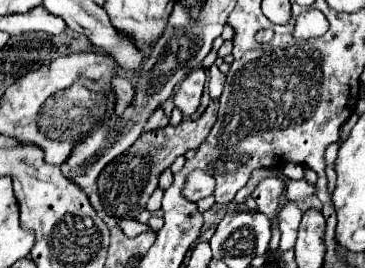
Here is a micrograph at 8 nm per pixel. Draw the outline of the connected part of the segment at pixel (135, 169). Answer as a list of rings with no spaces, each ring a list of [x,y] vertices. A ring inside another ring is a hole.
[[[211,101],[205,113],[199,119],[185,119],[177,127],[167,125],[157,131],[143,133],[139,141],[129,147],[123,155],[119,155],[115,161],[111,161],[99,175],[97,185],[99,185],[99,197],[103,207],[107,209],[109,215],[117,219],[135,219],[139,209],[145,209],[147,199],[153,195],[159,183],[159,175],[185,151],[197,149],[203,141],[205,135],[209,135],[209,127],[213,127],[213,119],[217,119],[217,103]],[[129,209],[129,211],[127,211]]]

